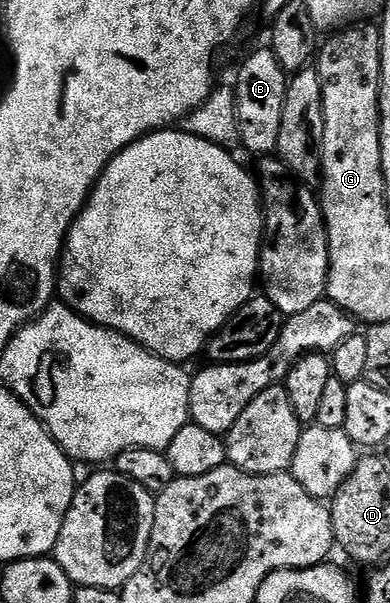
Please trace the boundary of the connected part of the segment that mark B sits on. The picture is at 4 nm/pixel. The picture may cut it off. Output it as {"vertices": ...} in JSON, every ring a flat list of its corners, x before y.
{"vertices":[[264,46,252,52,240,64,236,72,237,134,239,147,253,152,256,158,268,158,278,146,278,130,282,130,282,110,286,102,289,73,274,58,271,47]]}

